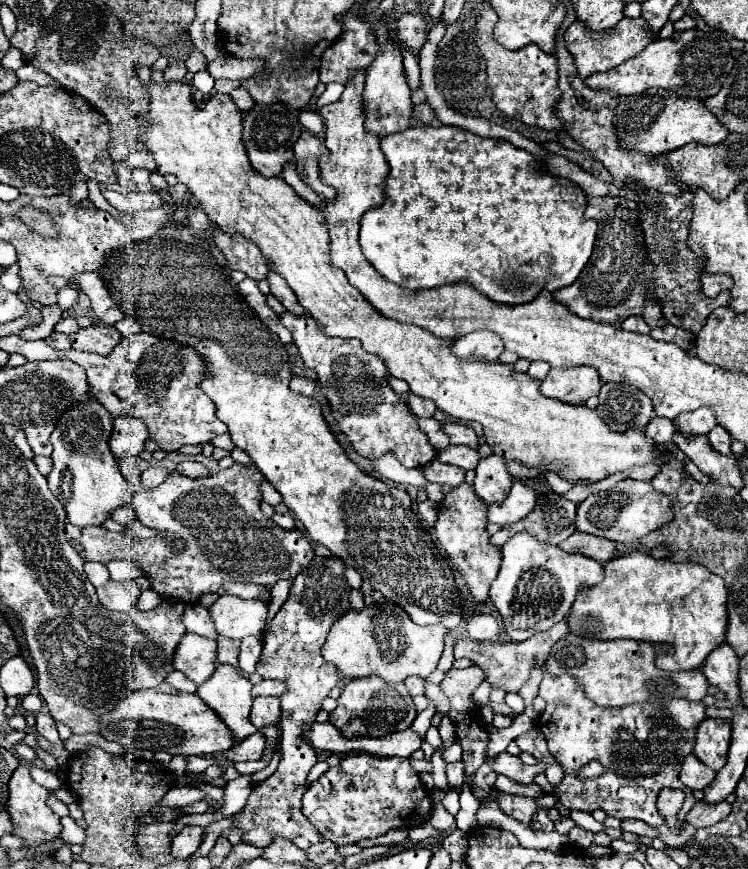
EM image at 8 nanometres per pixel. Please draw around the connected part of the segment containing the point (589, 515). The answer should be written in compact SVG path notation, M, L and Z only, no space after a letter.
M625 481L621 485L621 491L609 489L601 493L589 495L583 503L577 505L577 531L599 535L611 541L621 541L621 543L633 543L639 541L643 535L649 531L665 525L671 519L671 505L669 499L653 489L649 481Z

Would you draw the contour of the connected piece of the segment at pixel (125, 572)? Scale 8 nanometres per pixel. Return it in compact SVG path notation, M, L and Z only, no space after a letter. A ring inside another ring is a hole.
M109 561L107 569L111 573L111 579L117 581L117 583L137 581L143 575L143 571L135 563L131 563L131 561Z

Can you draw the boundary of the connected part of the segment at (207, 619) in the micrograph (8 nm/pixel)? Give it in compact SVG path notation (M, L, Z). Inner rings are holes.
M195 603L195 605L185 605L183 613L183 625L189 633L197 633L209 639L217 639L217 629L211 619L211 613L207 607Z

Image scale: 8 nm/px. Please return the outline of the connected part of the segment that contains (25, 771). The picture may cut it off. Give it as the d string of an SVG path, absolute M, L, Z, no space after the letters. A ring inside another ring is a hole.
M19 765L15 769L11 781L9 781L9 803L7 803L7 807L9 807L11 819L15 823L15 835L19 835L27 841L27 843L23 843L25 847L41 845L43 841L55 839L61 833L59 817L47 807L47 799L49 799L49 791L33 781L27 765Z

